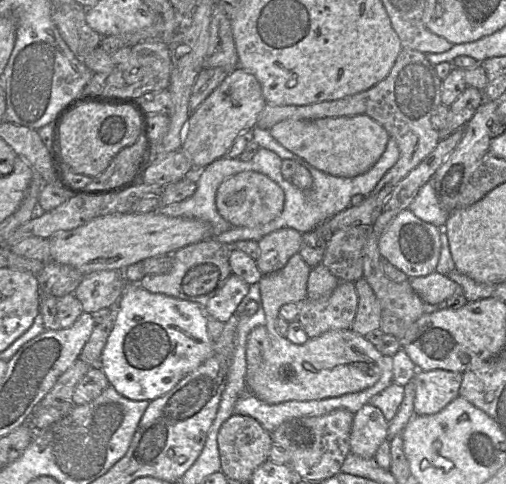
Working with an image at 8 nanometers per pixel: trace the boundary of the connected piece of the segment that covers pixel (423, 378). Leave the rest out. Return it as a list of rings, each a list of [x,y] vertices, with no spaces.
[[[435,369],[417,370],[414,398],[415,415],[433,415],[440,412],[459,395],[462,373]]]

